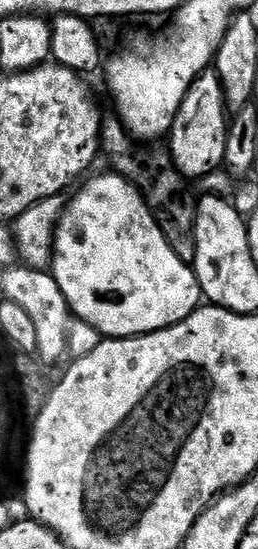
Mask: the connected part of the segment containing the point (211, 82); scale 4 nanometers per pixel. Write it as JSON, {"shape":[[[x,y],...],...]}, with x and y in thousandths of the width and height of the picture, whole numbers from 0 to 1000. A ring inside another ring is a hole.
{"shape":[[[837,131],[783,133],[756,144],[756,151],[709,180],[694,209],[678,209],[671,237],[647,246],[655,281],[671,286],[678,304],[717,324],[795,322],[806,315],[833,313],[841,306],[853,310],[868,302],[891,219],[864,158]]]}

